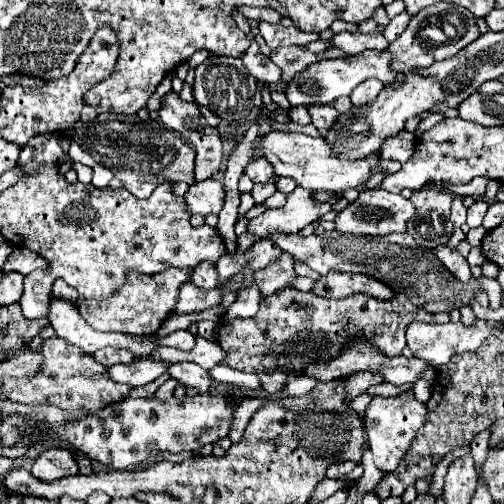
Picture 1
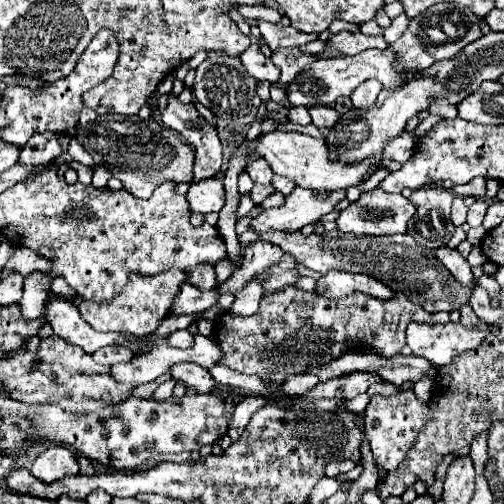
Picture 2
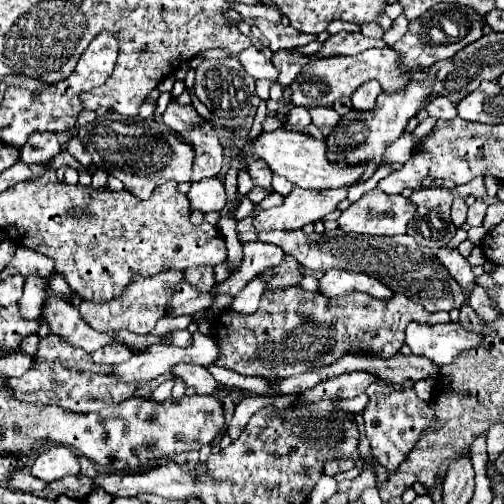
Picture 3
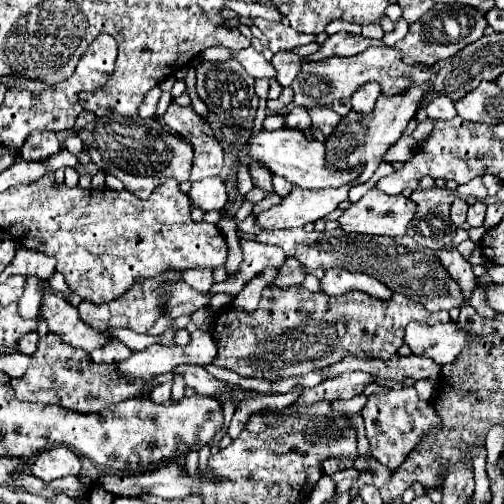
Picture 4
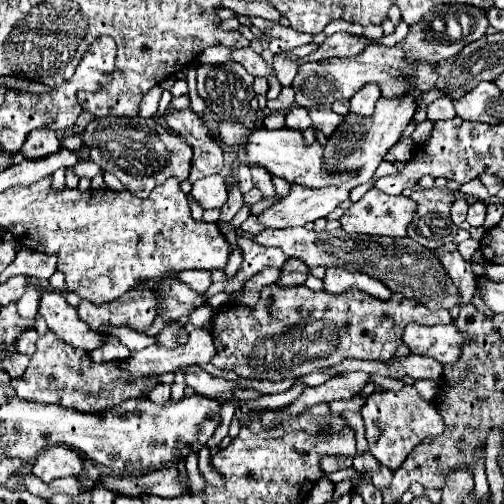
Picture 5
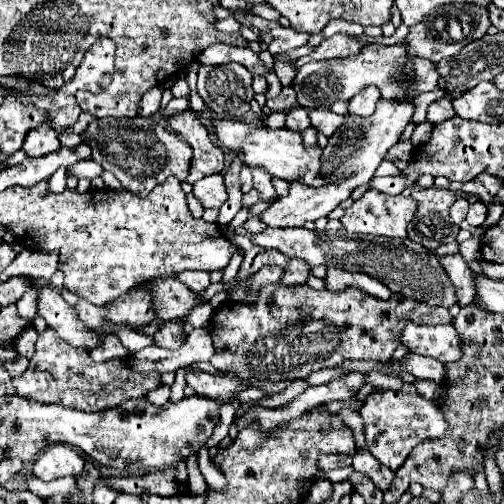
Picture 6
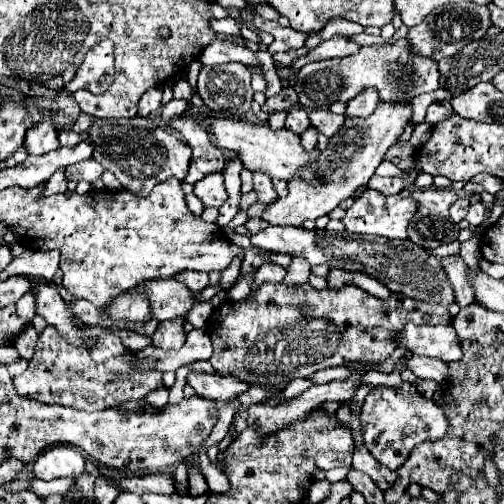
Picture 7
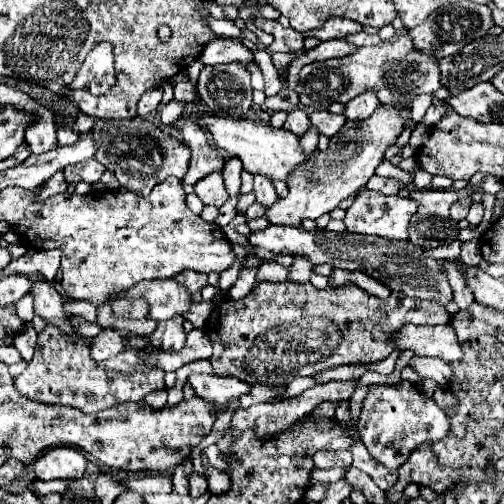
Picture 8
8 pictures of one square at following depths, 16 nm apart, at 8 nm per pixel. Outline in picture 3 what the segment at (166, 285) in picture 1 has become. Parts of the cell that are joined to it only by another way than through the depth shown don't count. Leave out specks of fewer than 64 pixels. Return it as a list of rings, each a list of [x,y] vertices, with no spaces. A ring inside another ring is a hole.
[[[168,270],[168,272],[162,272],[162,274],[154,276],[154,278],[140,278],[140,276],[136,276],[132,280],[132,284],[118,298],[114,298],[110,302],[102,302],[102,304],[82,300],[78,310],[80,310],[82,320],[88,322],[98,332],[126,328],[126,330],[136,332],[136,334],[148,334],[154,328],[156,320],[160,316],[164,316],[168,300],[170,300],[170,294],[172,294],[172,288],[180,280],[182,280],[182,272],[178,272],[178,270]]]

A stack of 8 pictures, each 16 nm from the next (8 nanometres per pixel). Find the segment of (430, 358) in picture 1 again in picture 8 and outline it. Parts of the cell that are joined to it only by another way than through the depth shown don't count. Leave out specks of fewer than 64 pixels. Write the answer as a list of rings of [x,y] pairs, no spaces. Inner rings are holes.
[[[404,324],[404,328],[388,338],[396,350],[414,350],[416,356],[442,358],[454,362],[462,356],[460,344],[452,326],[416,326]]]

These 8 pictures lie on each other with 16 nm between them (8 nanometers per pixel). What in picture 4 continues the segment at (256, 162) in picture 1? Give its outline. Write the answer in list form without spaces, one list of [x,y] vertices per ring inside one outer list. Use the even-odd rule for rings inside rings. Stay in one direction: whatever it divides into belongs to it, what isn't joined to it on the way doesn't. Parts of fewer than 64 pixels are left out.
[[[250,164],[250,172],[252,172],[252,182],[256,188],[260,188],[264,192],[264,196],[272,196],[274,188],[272,188],[272,174],[266,168],[260,168],[260,164]]]

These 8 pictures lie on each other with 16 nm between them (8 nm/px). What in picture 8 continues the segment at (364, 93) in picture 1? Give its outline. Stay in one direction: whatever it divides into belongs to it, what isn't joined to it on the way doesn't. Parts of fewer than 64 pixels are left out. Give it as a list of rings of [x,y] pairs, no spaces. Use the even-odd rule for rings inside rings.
[[[366,92],[360,94],[356,98],[352,98],[346,106],[344,106],[344,116],[346,120],[364,120],[368,116],[372,116],[372,112],[378,108],[378,98],[374,92]]]

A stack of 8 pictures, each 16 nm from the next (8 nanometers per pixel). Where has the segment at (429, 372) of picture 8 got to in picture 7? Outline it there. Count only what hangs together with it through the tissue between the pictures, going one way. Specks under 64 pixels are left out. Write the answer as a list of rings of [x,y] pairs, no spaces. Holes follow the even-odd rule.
[[[412,356],[406,364],[418,378],[432,378],[438,384],[448,384],[448,364],[438,358],[424,358],[424,356]]]

